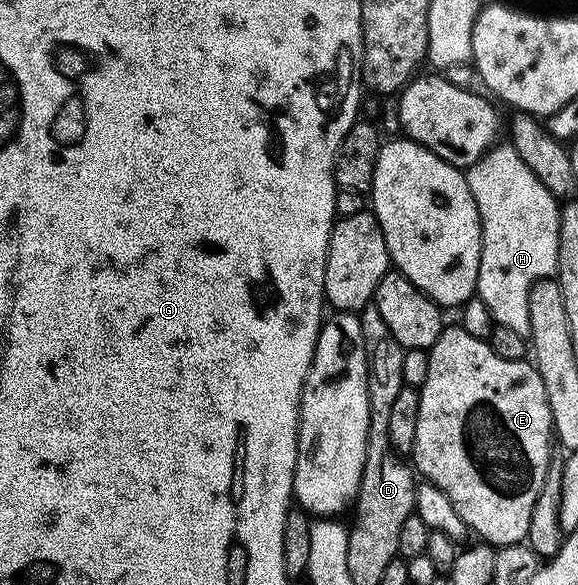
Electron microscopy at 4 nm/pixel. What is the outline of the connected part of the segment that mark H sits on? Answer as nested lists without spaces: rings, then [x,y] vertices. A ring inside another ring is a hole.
[[[496,144],[481,156],[472,166],[466,167],[469,192],[473,192],[473,200],[477,204],[479,223],[483,226],[483,243],[481,244],[481,260],[479,261],[479,275],[475,289],[477,296],[485,300],[485,308],[493,316],[496,326],[513,328],[513,332],[530,335],[529,324],[529,292],[533,284],[542,278],[552,277],[559,268],[559,212],[560,203],[529,172],[525,160],[517,156],[517,152],[510,144]]]

